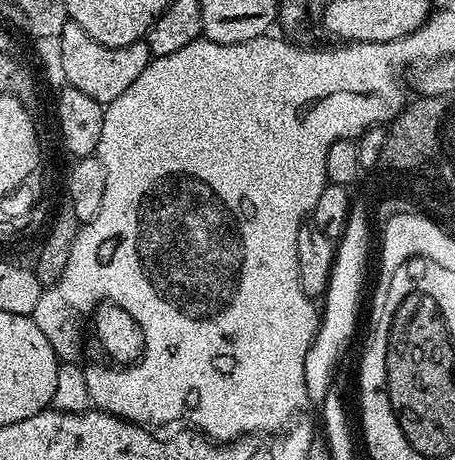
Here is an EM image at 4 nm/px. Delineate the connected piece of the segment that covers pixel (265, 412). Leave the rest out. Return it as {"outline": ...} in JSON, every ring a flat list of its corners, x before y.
{"outline":[[273,33,261,34,258,38,244,40,243,42,225,42,224,40,216,40,209,36,203,36,197,38,192,44,188,44,188,48,180,48,180,52,172,52,172,56,155,58,154,62,148,68,148,72,144,72,144,77,140,80,140,84,135,84,129,92,124,92,124,96,120,96,120,100,116,100,110,106,108,140,104,144,100,155,108,172,108,189,104,192,104,208,100,208,100,216,96,216,90,222,81,223,79,230,76,232,76,240,72,243,72,249,69,251,66,263,52,286,55,291,66,290,66,322,74,330,86,330,89,326,91,329,97,323,98,319,102,317,104,311,109,308,123,310,132,316,136,316,136,320,140,320,140,324,144,324,144,328,148,328,148,336,150,337,150,345,152,347,152,367,154,366,154,370,147,369,145,372,122,372,122,375,108,374,112,372,99,373,94,380,94,392,99,403,110,407,117,407,119,410,123,410,128,414,141,415,143,418,149,418,151,420,157,420,157,418,175,418,175,420,178,420,183,416,196,418,201,423,201,431,207,438,215,442,224,443,232,442,234,439,243,436,261,435,264,427,258,422,270,422,273,418,280,417,279,419,281,419,283,416,289,415,307,397,307,375,313,358,319,353,318,337,324,334,324,322,321,317,318,319,318,314,314,311,317,310,315,303,309,302,300,288,300,244,304,240,306,229,317,223,320,204,324,202,324,196,328,196,328,188,332,188,336,181,334,176,334,152,336,148,340,144,344,144,344,140,352,140,353,138,365,140,378,127,390,126,392,122,401,116,408,103,408,98,405,98,398,91,398,86,394,83,393,76,380,63,373,62,370,58,326,57,330,56,323,56,318,52,298,50,296,47,288,45,284,39,275,36]]}

